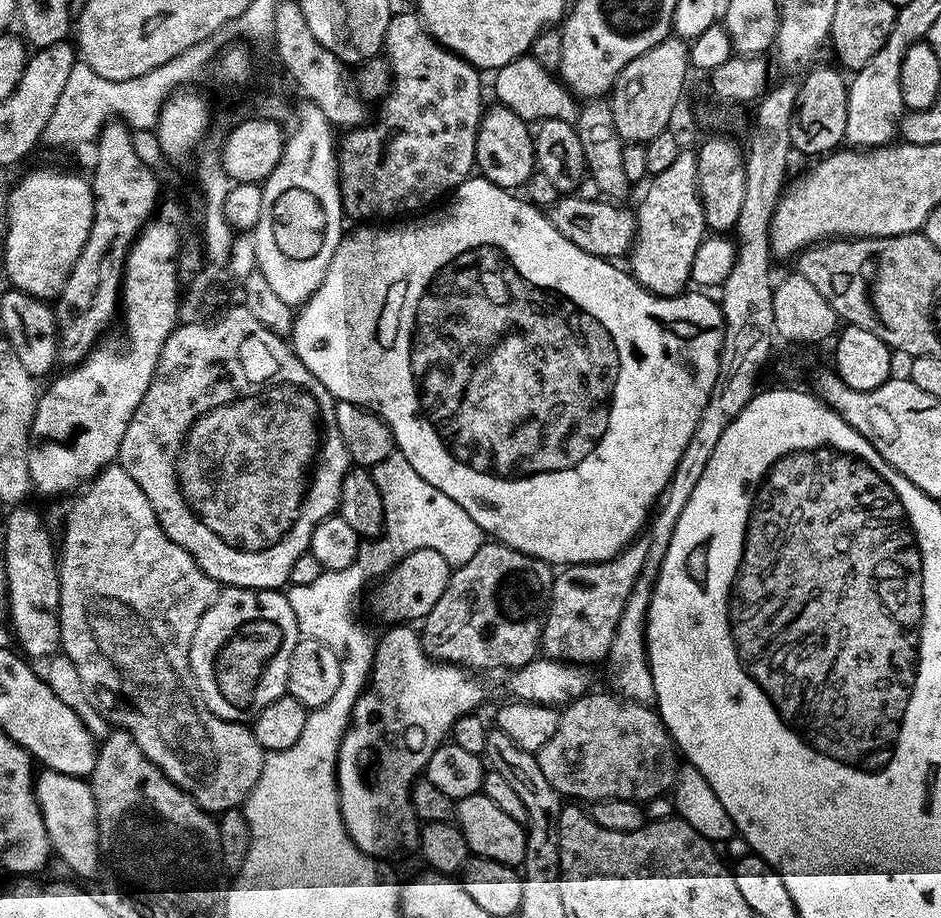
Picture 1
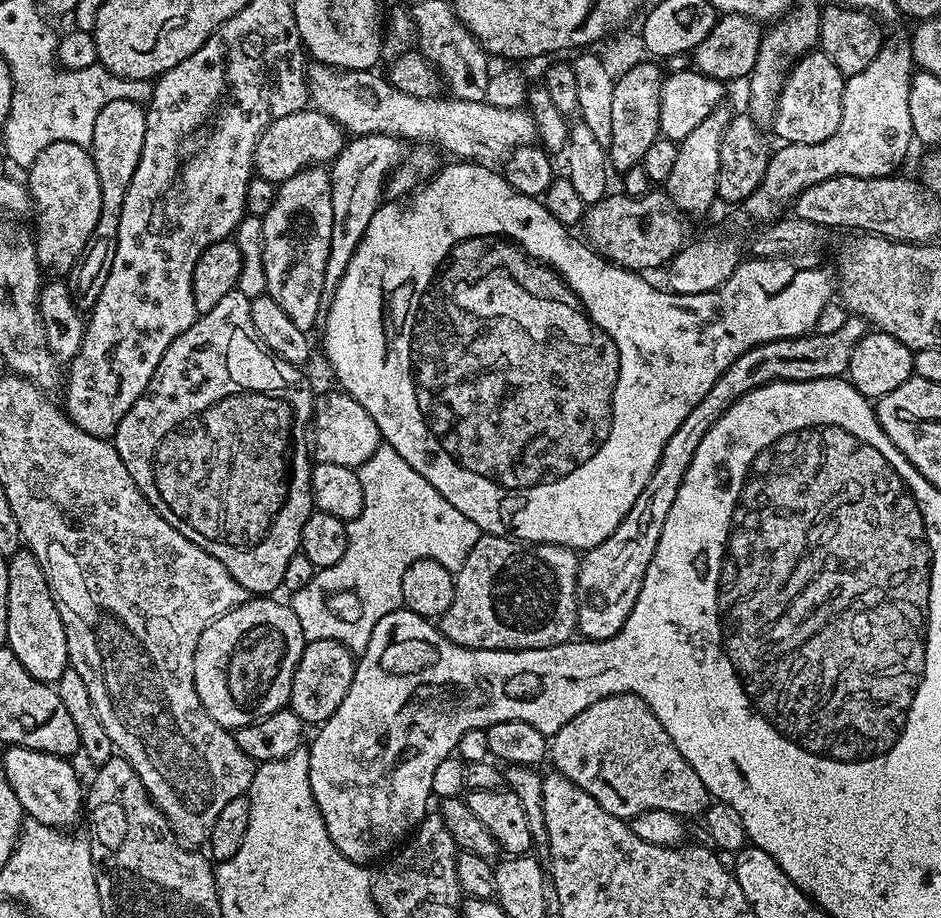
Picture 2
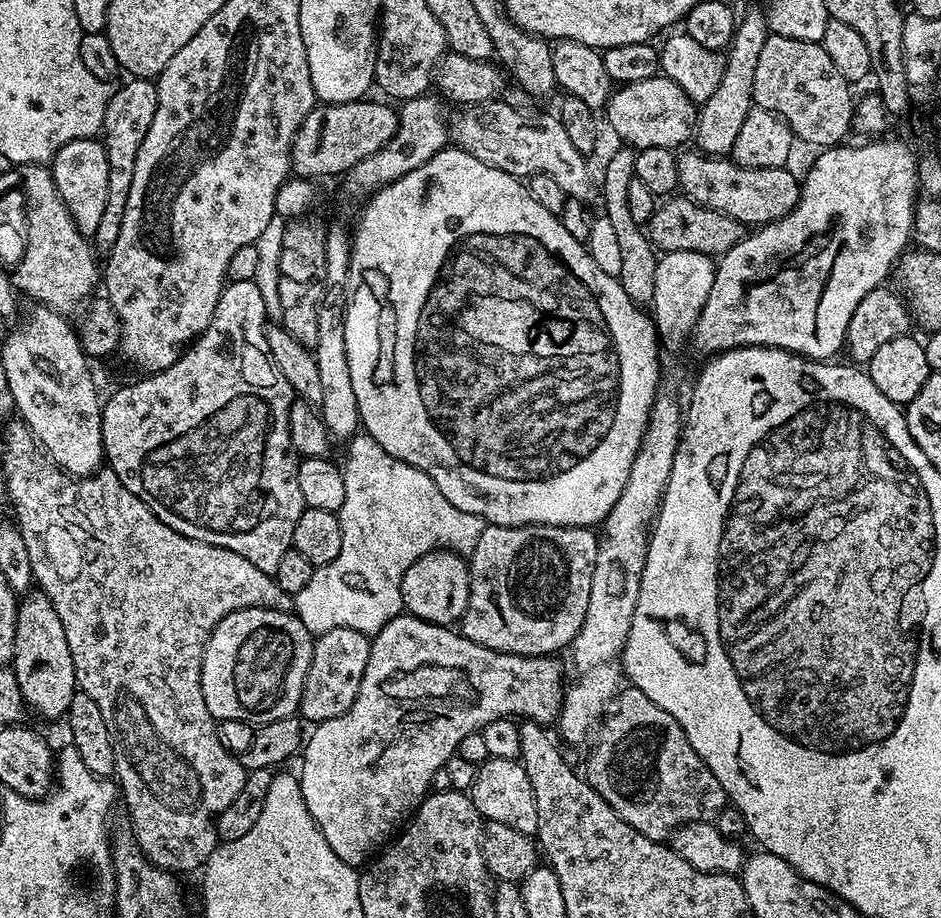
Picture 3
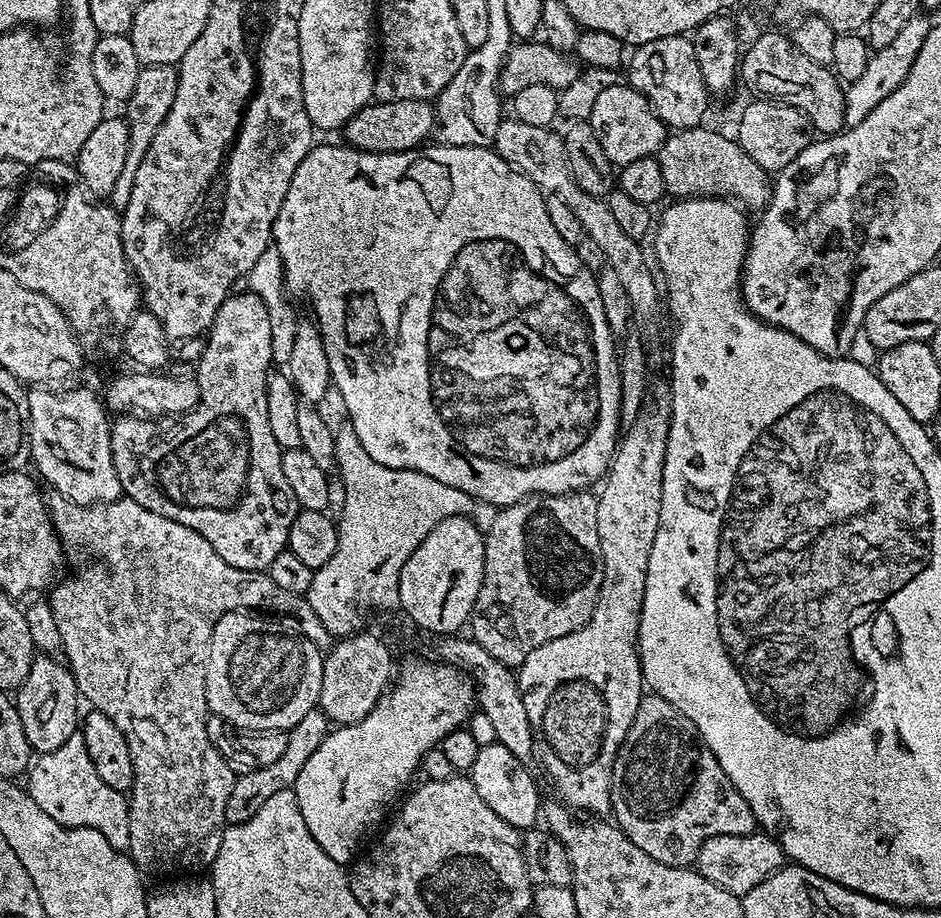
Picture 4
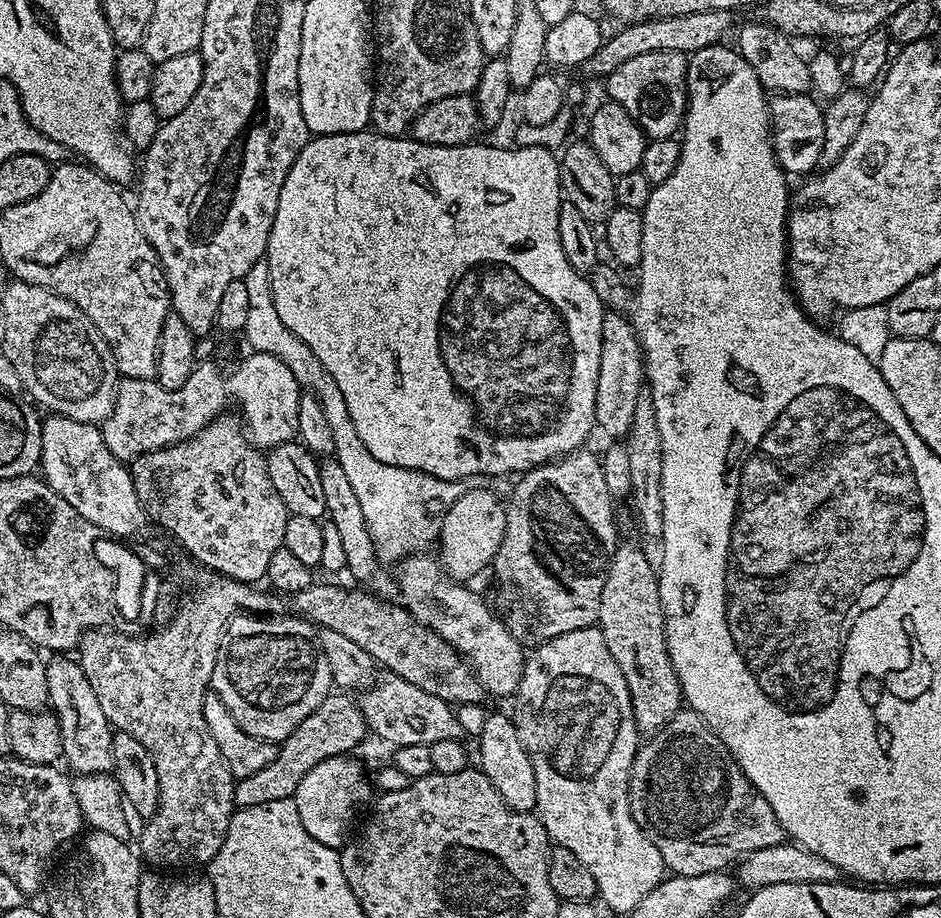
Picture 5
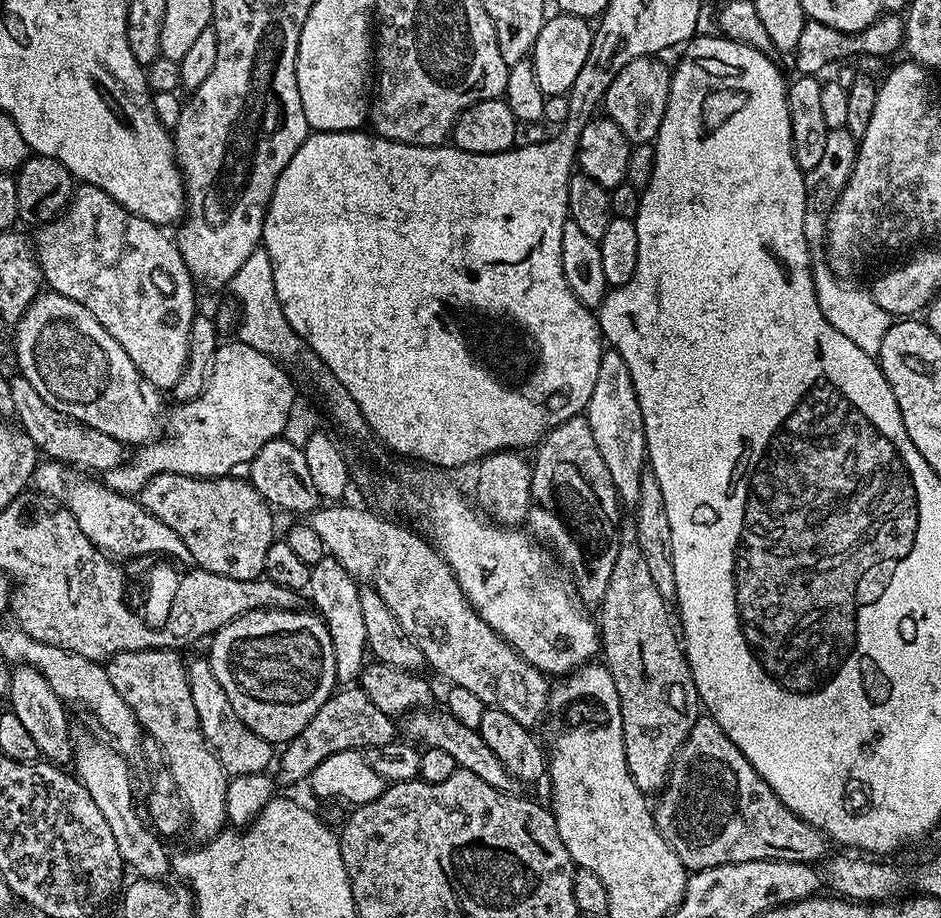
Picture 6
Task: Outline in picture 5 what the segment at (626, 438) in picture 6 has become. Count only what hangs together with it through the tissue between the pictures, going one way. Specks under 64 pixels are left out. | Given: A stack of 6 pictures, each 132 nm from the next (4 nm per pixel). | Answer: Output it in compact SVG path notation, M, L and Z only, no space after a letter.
M605 311L602 318L602 354L598 366L598 394L596 395L596 428L608 436L627 437L634 422L638 394L646 387L644 351L636 337L632 323L622 312Z

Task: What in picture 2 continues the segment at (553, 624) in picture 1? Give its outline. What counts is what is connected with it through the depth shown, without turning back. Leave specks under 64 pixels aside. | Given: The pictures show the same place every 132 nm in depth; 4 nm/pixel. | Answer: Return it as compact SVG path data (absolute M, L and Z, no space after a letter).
M849 315L847 319L829 332L816 330L794 338L771 340L746 350L746 354L739 356L722 378L710 386L710 394L706 394L706 398L686 414L682 426L670 434L670 442L666 442L662 458L658 458L658 466L654 466L654 474L650 474L650 482L642 486L642 494L634 498L634 506L630 506L626 518L618 522L618 530L614 530L606 542L598 542L598 546L583 553L576 579L576 626L581 637L589 640L614 638L614 634L622 630L626 618L630 618L630 610L634 610L634 602L638 602L654 550L658 550L658 538L662 538L662 526L666 526L666 517L670 515L670 506L674 506L678 486L682 486L682 478L686 478L686 470L690 470L690 462L694 462L694 453L702 438L706 438L706 430L718 422L733 400L745 396L750 390L773 384L775 380L806 382L843 377L848 370L850 354L854 354L854 346L858 346L870 328L868 321L861 316Z

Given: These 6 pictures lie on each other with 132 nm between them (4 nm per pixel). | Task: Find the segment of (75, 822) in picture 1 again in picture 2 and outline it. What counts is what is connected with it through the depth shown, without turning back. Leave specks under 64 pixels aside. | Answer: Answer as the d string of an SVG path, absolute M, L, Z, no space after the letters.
M8 746L3 751L2 770L18 798L20 807L24 809L25 817L42 822L51 828L71 829L71 824L79 816L81 819L82 809L86 804L86 792L82 784L80 788L80 780L76 777L73 761L29 748Z

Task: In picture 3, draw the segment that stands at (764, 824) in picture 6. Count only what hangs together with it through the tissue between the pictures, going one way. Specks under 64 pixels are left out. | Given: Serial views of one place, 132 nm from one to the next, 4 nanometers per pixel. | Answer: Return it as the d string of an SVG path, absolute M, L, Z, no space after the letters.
M625 687L615 701L614 711L603 721L599 732L595 737L596 745L588 756L588 784L627 824L646 834L646 838L667 841L684 824L715 821L715 816L723 810L724 804L726 808L726 797L718 778L714 778L710 766L698 758L682 726L678 726L678 722L666 714L662 706L650 702L642 690Z

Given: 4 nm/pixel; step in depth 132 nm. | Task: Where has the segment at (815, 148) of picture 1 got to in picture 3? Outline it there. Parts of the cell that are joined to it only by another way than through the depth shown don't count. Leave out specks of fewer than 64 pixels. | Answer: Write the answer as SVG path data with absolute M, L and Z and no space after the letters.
M771 34L766 38L766 46L762 46L762 54L754 70L752 98L755 107L781 116L799 143L801 140L804 144L813 144L816 150L835 148L848 131L853 131L854 95L851 90L850 83L838 72L821 43Z

